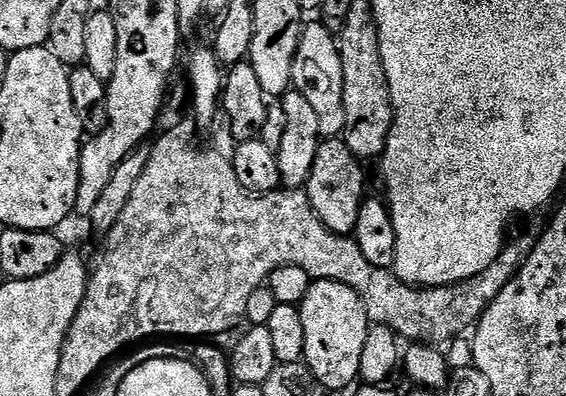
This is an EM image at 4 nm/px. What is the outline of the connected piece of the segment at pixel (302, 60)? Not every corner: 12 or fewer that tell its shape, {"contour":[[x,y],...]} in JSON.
{"contour":[[305,23],[291,87],[318,114],[321,137],[344,131],[337,41]]}

